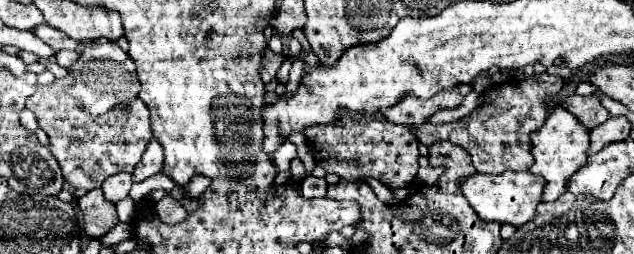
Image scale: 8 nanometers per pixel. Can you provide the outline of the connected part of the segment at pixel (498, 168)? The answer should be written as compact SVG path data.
M532 74L526 80L508 80L502 84L494 84L490 90L484 92L482 104L468 116L460 118L458 122L442 124L442 126L432 126L424 124L416 130L416 136L422 144L432 144L434 140L448 138L454 144L460 144L470 150L474 168L482 174L500 174L506 170L514 172L524 172L534 166L532 160L532 142L528 136L544 124L548 112L550 112L550 102L554 96L564 86L564 78L556 74Z

